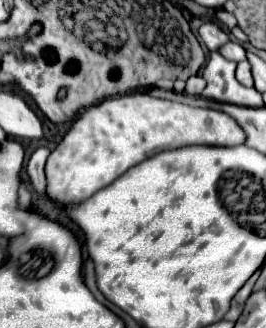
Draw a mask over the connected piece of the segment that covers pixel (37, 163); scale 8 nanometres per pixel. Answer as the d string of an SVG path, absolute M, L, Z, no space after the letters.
M39 147L27 161L27 175L29 175L35 191L41 193L41 195L45 195L45 173L43 173L43 167L45 167L47 155L49 155L49 149Z

